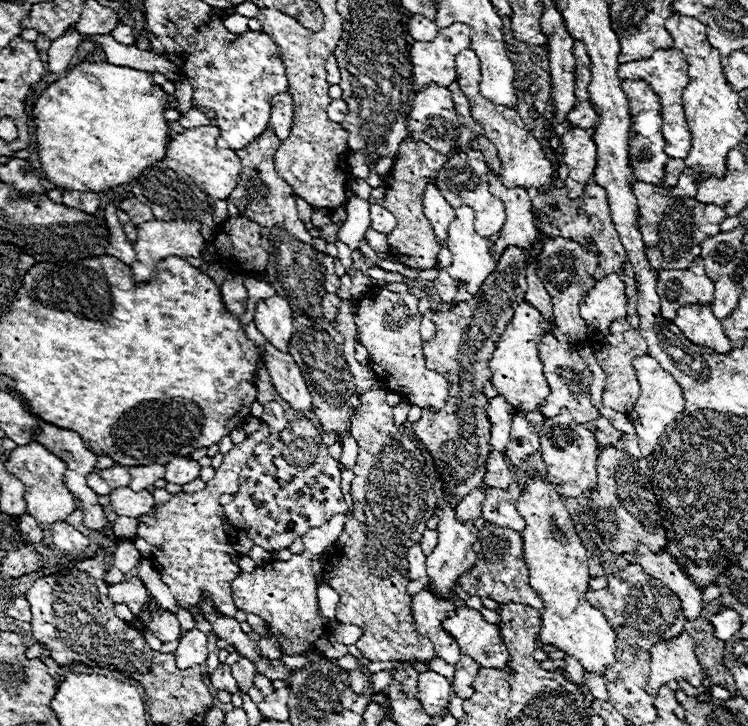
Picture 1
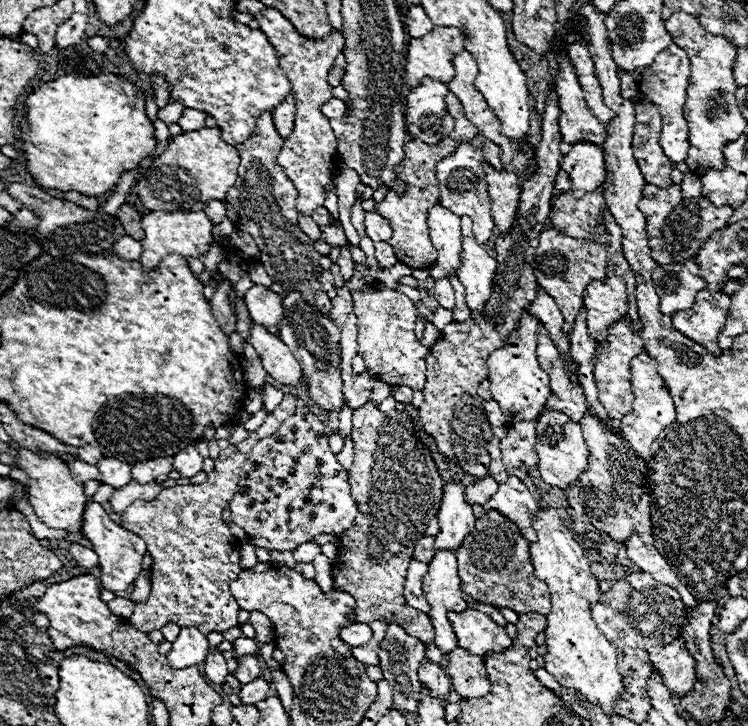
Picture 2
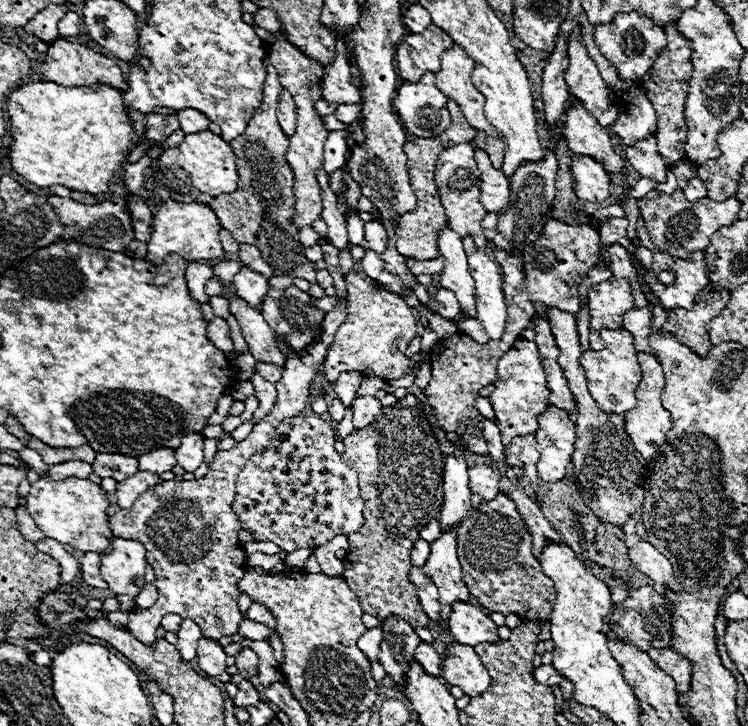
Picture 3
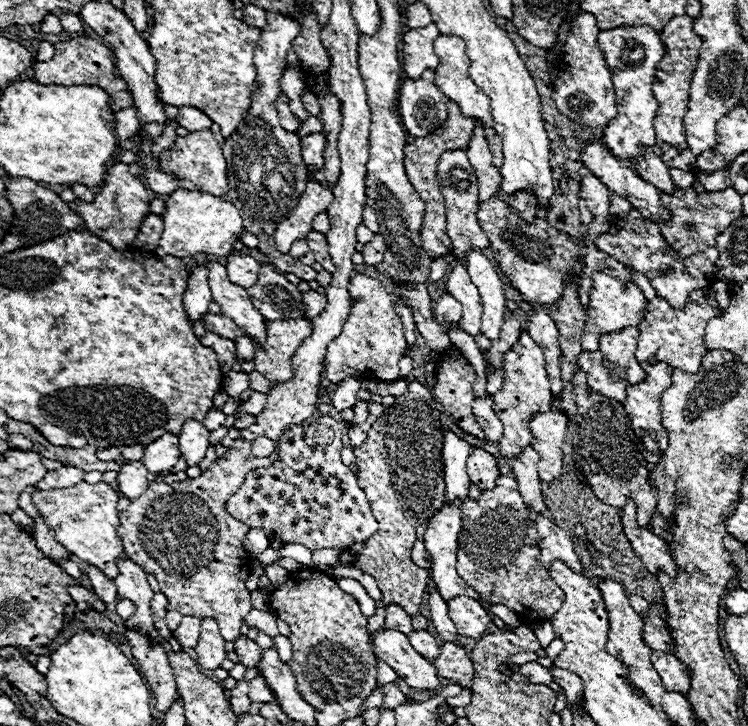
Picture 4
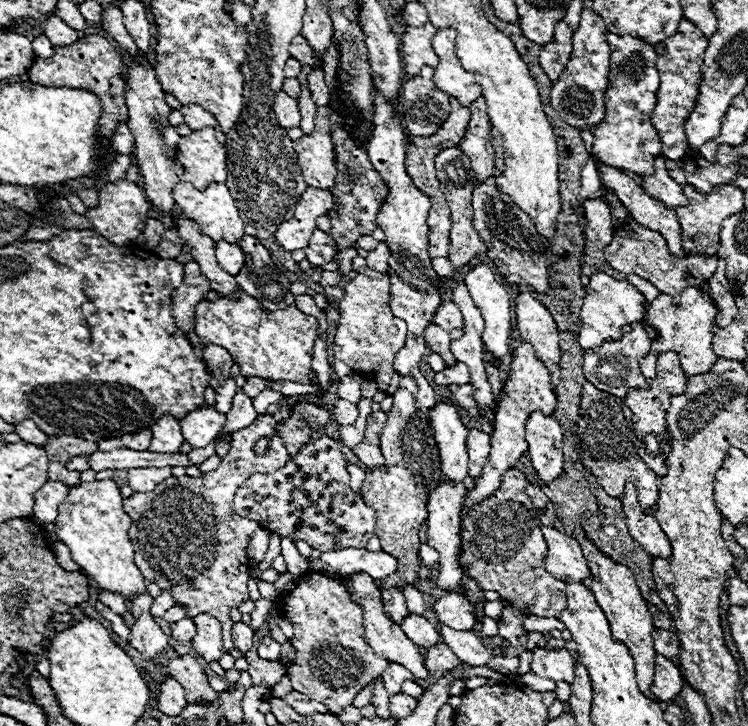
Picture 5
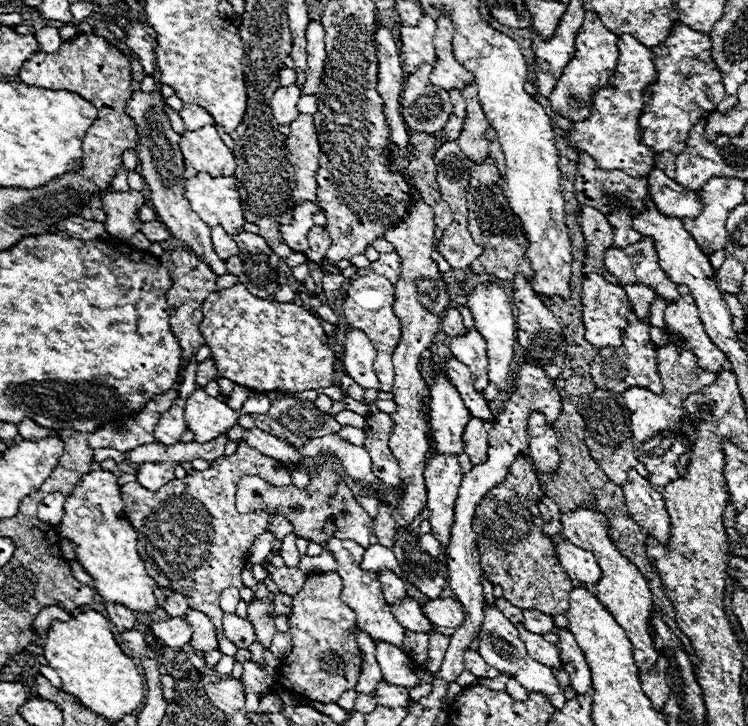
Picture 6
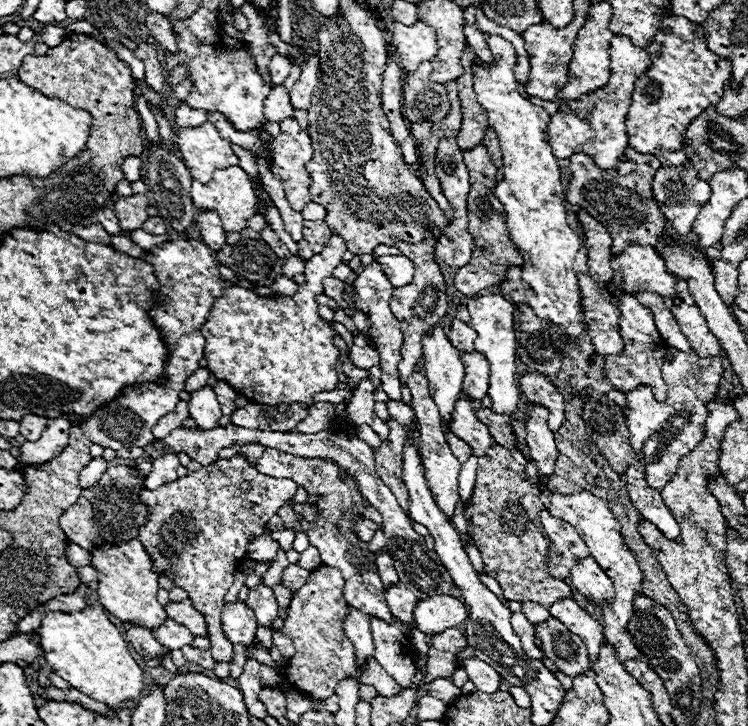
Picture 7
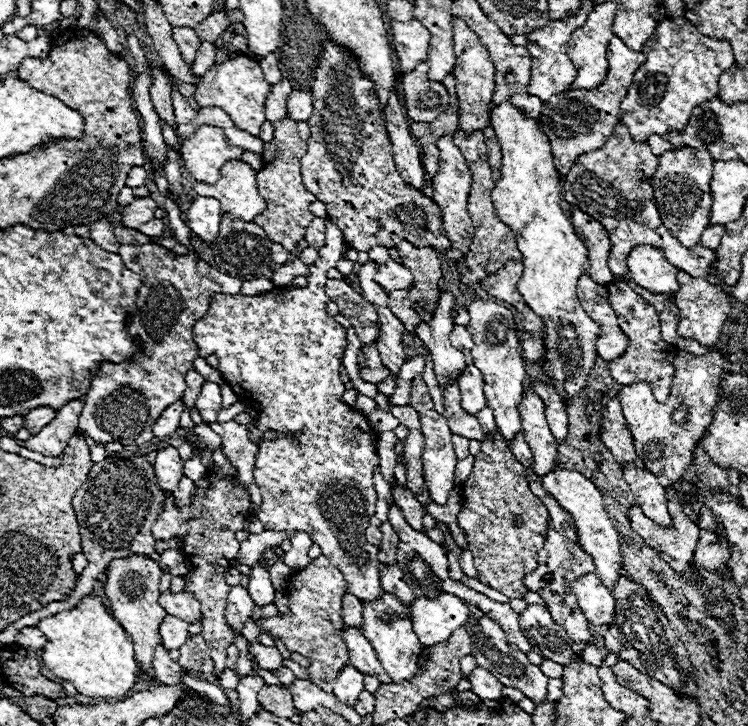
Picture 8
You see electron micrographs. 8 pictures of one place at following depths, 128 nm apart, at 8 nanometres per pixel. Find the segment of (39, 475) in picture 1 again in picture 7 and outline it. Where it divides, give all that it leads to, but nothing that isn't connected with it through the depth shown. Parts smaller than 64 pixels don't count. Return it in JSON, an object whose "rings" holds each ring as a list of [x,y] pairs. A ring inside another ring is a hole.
{"rings":[[[100,456],[88,462],[88,466],[84,466],[84,470],[80,472],[80,486],[90,486],[92,482],[96,482],[96,478],[100,478],[100,474],[104,474],[104,470],[108,468],[108,462]],[[140,540],[124,546],[100,546],[92,552],[92,566],[98,570],[98,596],[102,606],[122,622],[158,628],[166,618],[164,606],[158,602],[158,574],[152,570],[152,558]]]}

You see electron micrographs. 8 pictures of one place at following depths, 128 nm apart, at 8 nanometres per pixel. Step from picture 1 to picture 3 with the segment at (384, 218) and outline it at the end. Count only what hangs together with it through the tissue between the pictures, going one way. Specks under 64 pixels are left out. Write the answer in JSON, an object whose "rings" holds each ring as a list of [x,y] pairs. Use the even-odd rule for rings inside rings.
{"rings":[[[376,220],[368,222],[366,224],[366,234],[364,234],[364,240],[362,240],[360,246],[364,250],[374,250],[376,254],[382,254],[386,250],[386,242],[388,242],[386,228]]]}

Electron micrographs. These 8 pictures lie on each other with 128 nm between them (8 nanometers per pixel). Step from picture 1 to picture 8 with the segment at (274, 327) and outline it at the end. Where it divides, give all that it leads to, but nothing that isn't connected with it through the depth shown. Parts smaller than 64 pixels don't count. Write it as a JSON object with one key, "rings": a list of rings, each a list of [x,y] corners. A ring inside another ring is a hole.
{"rings":[[[194,196],[190,208],[186,210],[186,224],[194,234],[198,234],[206,242],[216,240],[220,218],[220,202],[208,196]]]}

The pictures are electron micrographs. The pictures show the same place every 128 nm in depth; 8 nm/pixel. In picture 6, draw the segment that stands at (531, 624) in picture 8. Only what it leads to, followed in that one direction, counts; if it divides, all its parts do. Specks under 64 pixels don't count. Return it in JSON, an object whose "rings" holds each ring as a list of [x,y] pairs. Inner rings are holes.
{"rings":[[[558,626],[552,628],[552,634],[558,636],[558,652],[560,652],[562,668],[570,676],[570,686],[576,690],[576,694],[592,692],[590,668],[574,634],[568,628],[558,628]]]}

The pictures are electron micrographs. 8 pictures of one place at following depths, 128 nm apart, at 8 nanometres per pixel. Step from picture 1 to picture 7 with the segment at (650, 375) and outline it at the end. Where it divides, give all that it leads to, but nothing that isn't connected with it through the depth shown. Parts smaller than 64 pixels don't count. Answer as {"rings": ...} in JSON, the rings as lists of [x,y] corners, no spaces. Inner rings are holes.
{"rings":[[[668,348],[662,365],[663,379],[668,384],[668,400],[658,402],[648,386],[638,386],[626,392],[626,426],[630,432],[630,446],[646,466],[650,486],[662,490],[676,474],[682,456],[692,452],[704,438],[704,422],[708,418],[708,402],[716,398],[722,376],[722,358],[702,358],[694,350],[680,352]],[[676,418],[676,420],[672,420]]]}

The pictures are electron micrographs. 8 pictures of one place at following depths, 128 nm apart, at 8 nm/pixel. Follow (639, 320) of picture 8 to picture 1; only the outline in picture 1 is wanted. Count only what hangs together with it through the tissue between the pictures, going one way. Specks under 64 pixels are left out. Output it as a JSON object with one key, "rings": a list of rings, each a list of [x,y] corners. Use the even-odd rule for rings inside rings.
{"rings":[[[624,318],[614,320],[612,326],[610,326],[608,338],[604,338],[600,342],[600,346],[596,348],[596,360],[606,374],[606,386],[604,386],[604,392],[602,392],[602,404],[604,406],[608,406],[616,412],[622,412],[622,414],[632,412],[634,402],[640,396],[640,384],[638,384],[636,372],[632,368],[632,360],[636,356],[644,354],[644,352],[648,352],[648,346],[646,346],[646,340],[642,338],[640,330],[632,328]]]}

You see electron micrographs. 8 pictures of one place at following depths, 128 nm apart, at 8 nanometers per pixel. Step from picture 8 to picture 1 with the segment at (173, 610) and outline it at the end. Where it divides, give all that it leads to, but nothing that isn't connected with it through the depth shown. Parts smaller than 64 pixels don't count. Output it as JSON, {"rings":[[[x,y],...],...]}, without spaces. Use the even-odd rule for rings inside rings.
{"rings":[[[220,662],[218,668],[210,674],[210,684],[212,684],[216,690],[226,690],[226,692],[230,692],[230,694],[234,694],[234,692],[238,690],[230,666],[224,664],[224,662]]]}

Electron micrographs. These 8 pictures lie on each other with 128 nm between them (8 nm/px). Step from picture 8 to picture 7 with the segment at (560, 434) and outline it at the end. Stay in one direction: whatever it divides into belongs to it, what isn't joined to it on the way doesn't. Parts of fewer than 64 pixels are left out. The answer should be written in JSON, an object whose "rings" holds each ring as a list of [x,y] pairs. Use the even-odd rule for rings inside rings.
{"rings":[[[524,374],[520,378],[520,392],[526,396],[528,402],[542,402],[542,406],[548,406],[548,426],[552,432],[556,432],[564,424],[564,398],[544,374]]]}

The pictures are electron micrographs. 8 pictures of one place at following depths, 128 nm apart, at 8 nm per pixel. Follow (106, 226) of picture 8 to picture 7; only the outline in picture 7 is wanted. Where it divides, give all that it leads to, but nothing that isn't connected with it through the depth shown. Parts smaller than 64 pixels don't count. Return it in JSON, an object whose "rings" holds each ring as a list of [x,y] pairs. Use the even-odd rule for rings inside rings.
{"rings":[[[90,224],[88,228],[84,228],[84,226],[76,226],[74,230],[72,230],[76,236],[80,236],[80,238],[86,238],[86,240],[90,240],[90,242],[100,242],[100,244],[112,244],[112,236],[104,230],[104,226],[102,224]]]}

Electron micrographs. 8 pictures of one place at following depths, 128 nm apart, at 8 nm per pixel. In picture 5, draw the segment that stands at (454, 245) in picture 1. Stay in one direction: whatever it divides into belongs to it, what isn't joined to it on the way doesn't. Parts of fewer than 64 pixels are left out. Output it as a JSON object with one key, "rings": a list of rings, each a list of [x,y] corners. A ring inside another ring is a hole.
{"rings":[[[478,264],[474,270],[470,270],[464,278],[468,290],[470,290],[470,296],[476,304],[476,308],[480,310],[482,318],[484,318],[484,334],[482,334],[482,342],[484,342],[484,348],[488,352],[488,358],[492,360],[502,360],[504,356],[512,354],[512,348],[510,348],[510,298],[508,298],[508,292],[504,290],[504,286],[496,280],[496,274],[484,266],[484,264]]]}

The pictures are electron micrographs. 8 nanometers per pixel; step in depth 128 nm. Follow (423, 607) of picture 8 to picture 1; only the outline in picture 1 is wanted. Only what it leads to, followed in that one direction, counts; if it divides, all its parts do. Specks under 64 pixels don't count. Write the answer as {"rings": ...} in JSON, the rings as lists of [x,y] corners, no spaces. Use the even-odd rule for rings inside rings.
{"rings":[[[460,606],[452,618],[444,620],[444,630],[452,634],[462,654],[474,658],[482,668],[504,668],[508,648],[502,642],[500,628],[484,620],[478,610]]]}

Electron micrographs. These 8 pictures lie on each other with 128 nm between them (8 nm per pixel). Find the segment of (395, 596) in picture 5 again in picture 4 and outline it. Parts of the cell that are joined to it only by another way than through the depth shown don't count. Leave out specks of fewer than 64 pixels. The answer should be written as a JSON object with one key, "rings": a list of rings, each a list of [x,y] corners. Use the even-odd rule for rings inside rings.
{"rings":[[[388,604],[386,608],[386,624],[390,630],[404,630],[404,634],[412,632],[412,616],[398,604]]]}

